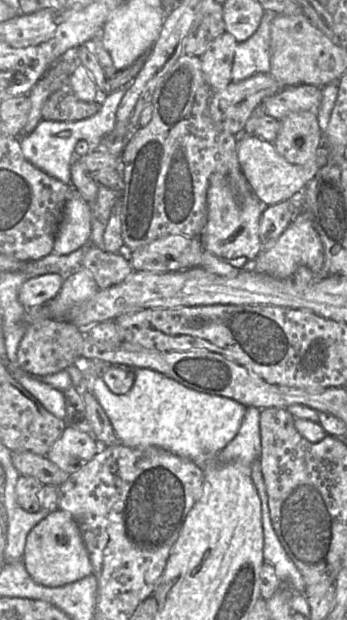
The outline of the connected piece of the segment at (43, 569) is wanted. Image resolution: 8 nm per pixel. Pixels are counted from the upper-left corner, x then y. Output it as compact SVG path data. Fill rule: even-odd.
M57 509L50 512L29 532L22 562L31 578L46 587L60 587L93 573L88 551L73 517Z

